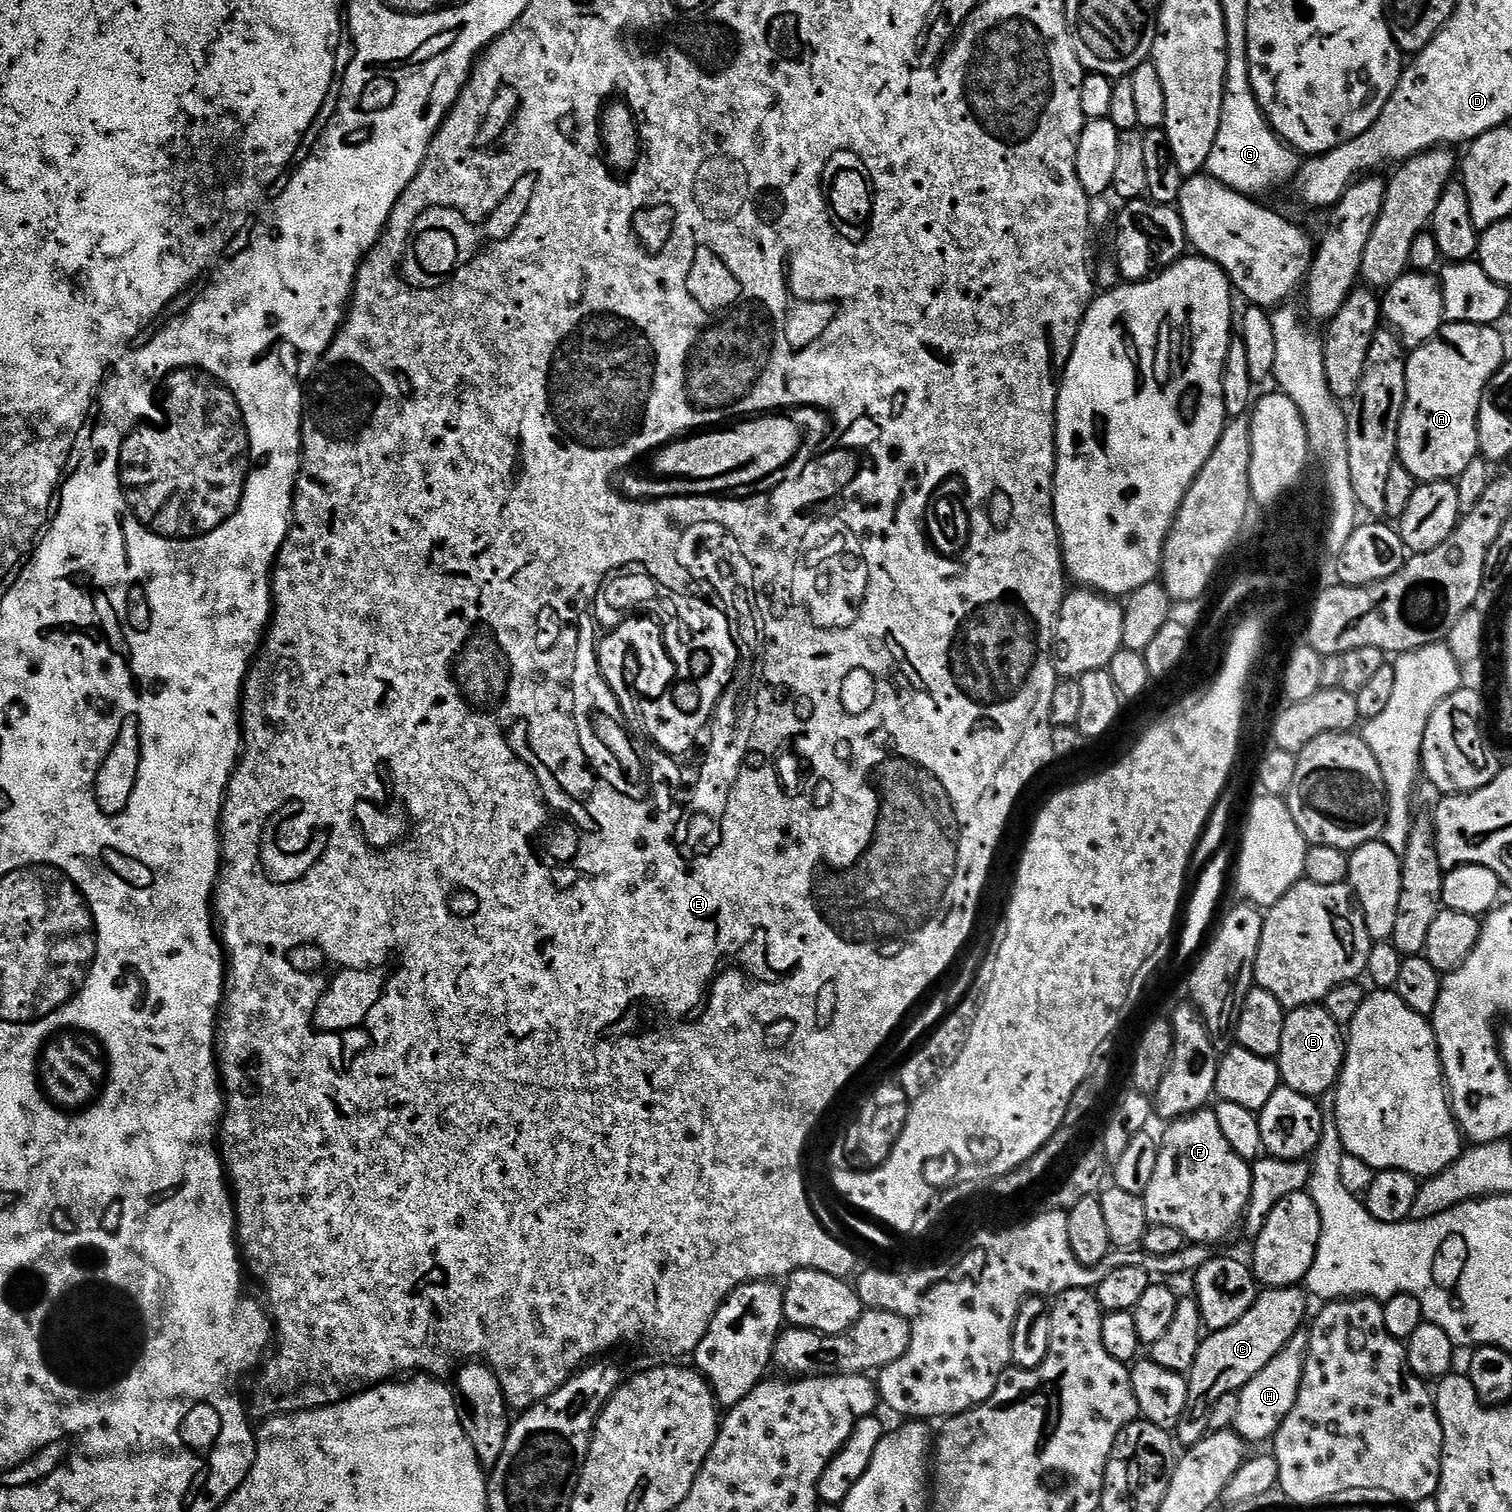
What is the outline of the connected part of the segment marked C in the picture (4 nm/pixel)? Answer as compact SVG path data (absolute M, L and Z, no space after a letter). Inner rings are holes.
M1303 1287L1264 1288L1254 1306L1226 1330L1205 1335L1192 1371L1187 1373L1188 1411L1176 1425L1174 1436L1181 1445L1191 1446L1208 1435L1208 1413L1226 1394L1239 1393L1301 1331L1309 1319L1310 1296ZM1308 1316L1308 1317L1307 1317ZM1184 1443L1184 1444L1183 1444Z

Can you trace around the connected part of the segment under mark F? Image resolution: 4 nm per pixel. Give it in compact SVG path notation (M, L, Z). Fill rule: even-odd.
M1201 1110L1185 1116L1183 1120L1174 1120L1167 1125L1160 1149L1158 1166L1154 1169L1154 1179L1144 1191L1144 1205L1149 1225L1174 1226L1182 1230L1185 1241L1193 1244L1213 1246L1224 1240L1235 1228L1239 1229L1242 1217L1248 1207L1252 1193L1252 1169L1249 1161L1242 1159L1226 1142L1222 1129L1218 1126L1215 1111Z

